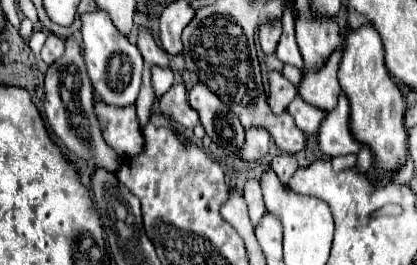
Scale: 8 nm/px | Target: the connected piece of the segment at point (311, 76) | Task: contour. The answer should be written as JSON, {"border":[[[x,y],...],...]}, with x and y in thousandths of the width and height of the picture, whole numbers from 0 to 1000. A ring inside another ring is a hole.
{"border":[[[801,189],[782,242],[763,272],[729,272],[729,294],[715,325],[715,355],[748,400],[767,415],[796,415],[820,347],[811,317],[811,249],[815,249],[820,189]]]}

